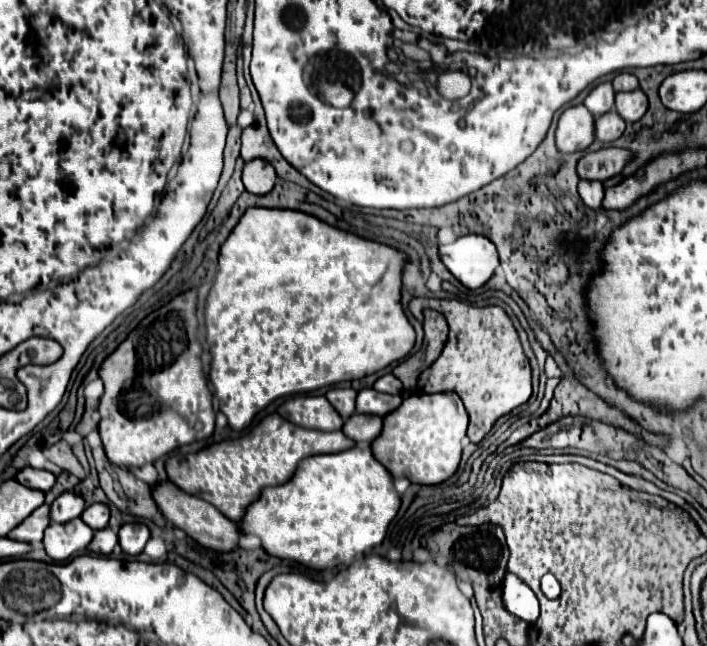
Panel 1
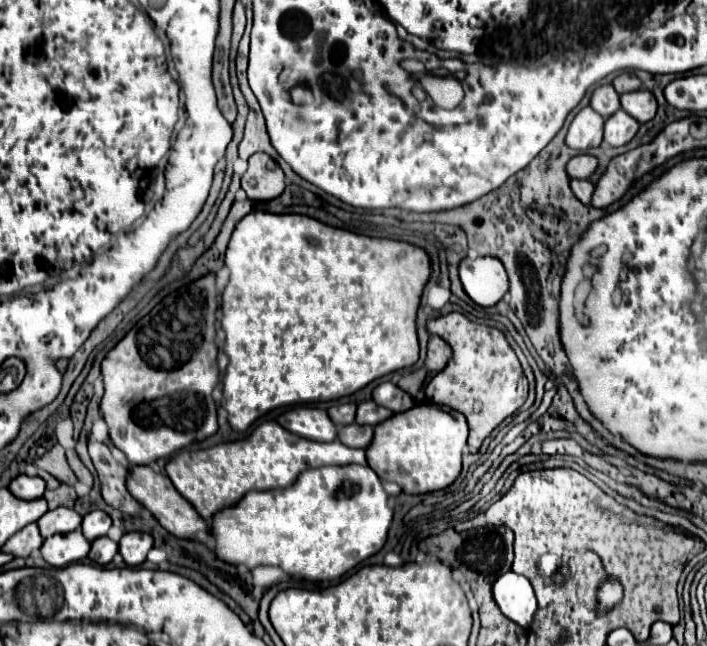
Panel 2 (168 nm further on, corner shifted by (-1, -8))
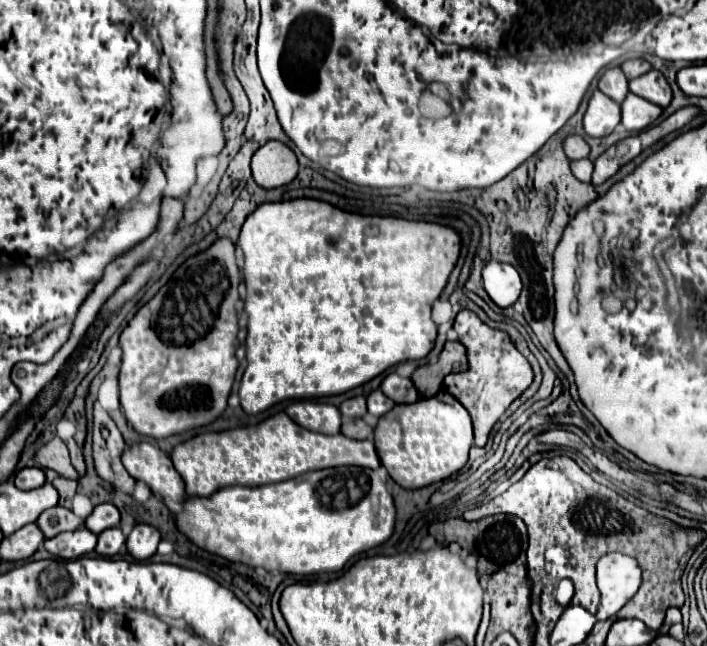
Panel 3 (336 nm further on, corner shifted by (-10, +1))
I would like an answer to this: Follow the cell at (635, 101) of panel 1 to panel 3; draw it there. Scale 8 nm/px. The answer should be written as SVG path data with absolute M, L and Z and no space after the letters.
M648 71L644 75L640 75L638 79L630 81L630 91L638 97L648 99L650 103L656 103L658 107L668 107L670 99L672 99L672 91L670 85L666 83L664 75L658 71Z

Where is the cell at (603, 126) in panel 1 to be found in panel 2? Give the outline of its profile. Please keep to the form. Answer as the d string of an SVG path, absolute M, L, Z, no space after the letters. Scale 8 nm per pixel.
M617 110L605 122L605 142L609 146L625 146L639 130L639 122L625 110Z

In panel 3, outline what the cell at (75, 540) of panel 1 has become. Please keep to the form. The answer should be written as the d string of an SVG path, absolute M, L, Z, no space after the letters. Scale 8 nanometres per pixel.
M80 527L76 531L68 531L62 535L56 535L52 539L44 541L46 551L60 559L78 559L82 555L88 555L96 547L96 535L88 531L86 527Z

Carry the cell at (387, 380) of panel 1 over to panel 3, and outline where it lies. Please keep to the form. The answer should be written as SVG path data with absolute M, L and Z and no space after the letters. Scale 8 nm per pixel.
M398 373L386 375L386 379L380 385L382 393L388 395L394 403L416 403L420 399L414 383L406 377L400 377Z

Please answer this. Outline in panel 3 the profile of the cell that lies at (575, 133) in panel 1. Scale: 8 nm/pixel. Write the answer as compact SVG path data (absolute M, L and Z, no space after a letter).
M594 91L588 109L584 113L584 131L590 137L606 137L620 123L620 105L606 97L602 91Z

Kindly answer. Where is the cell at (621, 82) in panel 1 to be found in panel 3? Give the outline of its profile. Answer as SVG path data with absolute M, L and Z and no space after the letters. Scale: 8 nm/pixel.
M628 59L628 61L622 63L622 71L624 71L624 75L626 75L628 81L636 79L636 77L640 77L644 73L648 73L650 69L652 69L650 63L644 61L644 59Z

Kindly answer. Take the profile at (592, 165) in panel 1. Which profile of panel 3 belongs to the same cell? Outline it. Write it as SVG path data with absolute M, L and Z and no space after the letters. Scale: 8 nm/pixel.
M570 135L564 139L564 151L568 155L568 159L576 161L576 159L584 159L590 155L590 147L588 143L580 137L580 135Z

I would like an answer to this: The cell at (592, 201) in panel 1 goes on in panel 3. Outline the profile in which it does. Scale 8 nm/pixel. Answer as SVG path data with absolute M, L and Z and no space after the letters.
M580 159L580 161L572 161L572 173L578 181L582 183L590 183L592 181L592 171L594 171L594 165L590 159Z

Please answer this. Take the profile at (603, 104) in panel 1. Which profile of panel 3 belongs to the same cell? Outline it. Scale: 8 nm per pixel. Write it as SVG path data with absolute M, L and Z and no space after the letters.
M612 67L612 69L608 69L602 75L602 79L598 83L598 89L604 95L608 95L612 101L622 103L624 97L628 95L628 79L624 77L624 73L622 73L620 67Z

